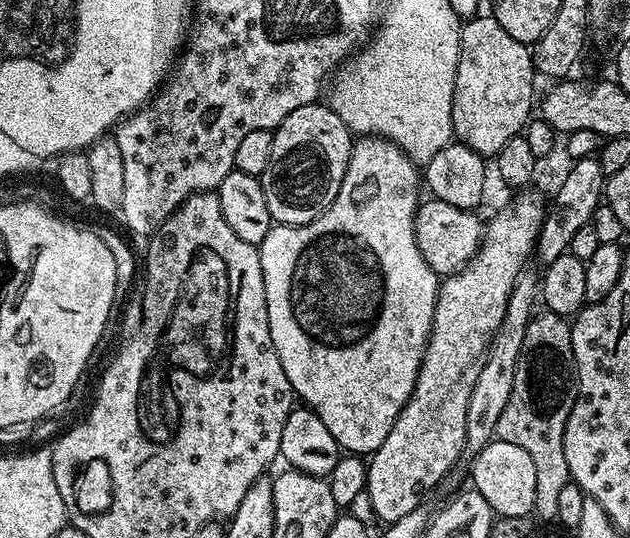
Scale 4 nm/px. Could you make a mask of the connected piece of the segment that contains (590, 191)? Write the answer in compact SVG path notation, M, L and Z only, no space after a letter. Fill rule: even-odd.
M591 156L585 159L578 159L570 166L572 167L559 185L552 205L550 204L548 214L543 220L541 233L535 245L534 261L537 261L539 268L542 269L545 269L548 265L552 265L557 257L567 254L572 237L574 237L574 234L580 227L589 224L591 217L595 213L595 209L598 208L604 197L606 176L603 173L602 163L599 158Z

